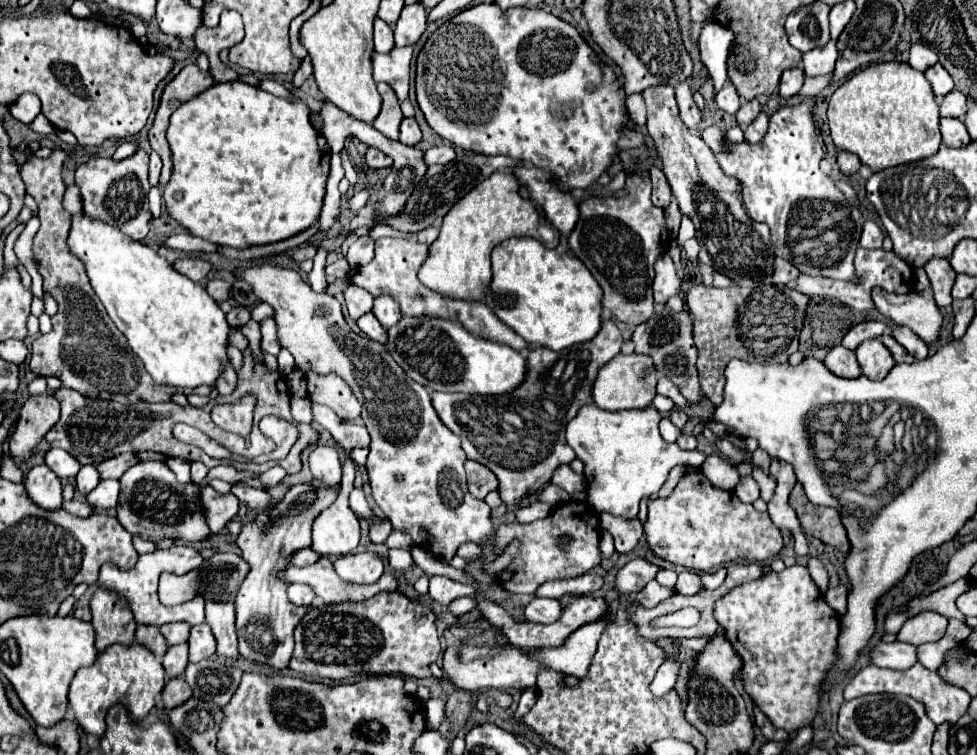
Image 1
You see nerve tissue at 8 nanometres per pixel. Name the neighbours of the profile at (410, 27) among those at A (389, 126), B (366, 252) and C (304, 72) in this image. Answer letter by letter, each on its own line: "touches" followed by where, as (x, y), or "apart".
A: apart
B: apart
C: apart

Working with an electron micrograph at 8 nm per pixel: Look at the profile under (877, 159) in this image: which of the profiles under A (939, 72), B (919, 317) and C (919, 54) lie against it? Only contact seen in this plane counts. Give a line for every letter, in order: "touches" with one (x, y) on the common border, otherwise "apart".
A: touches (929, 83)
B: apart
C: touches (913, 67)

